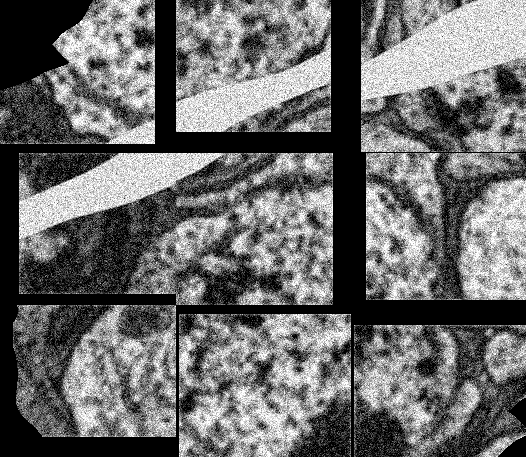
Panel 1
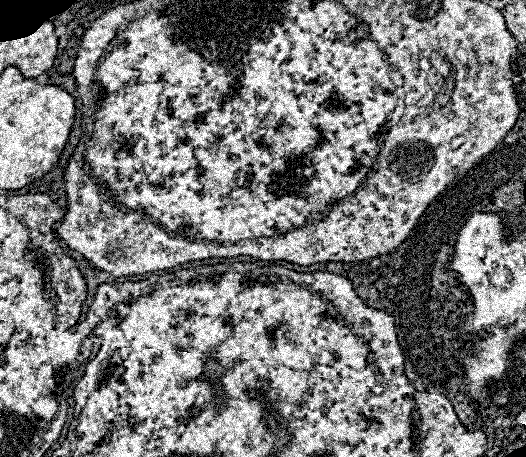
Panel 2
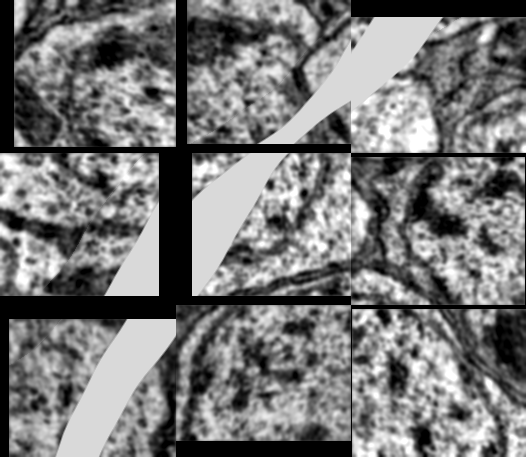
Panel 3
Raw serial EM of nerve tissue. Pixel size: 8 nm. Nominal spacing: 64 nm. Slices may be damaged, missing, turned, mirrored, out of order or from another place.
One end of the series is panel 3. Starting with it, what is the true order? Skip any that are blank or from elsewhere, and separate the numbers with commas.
3, 1, 2

